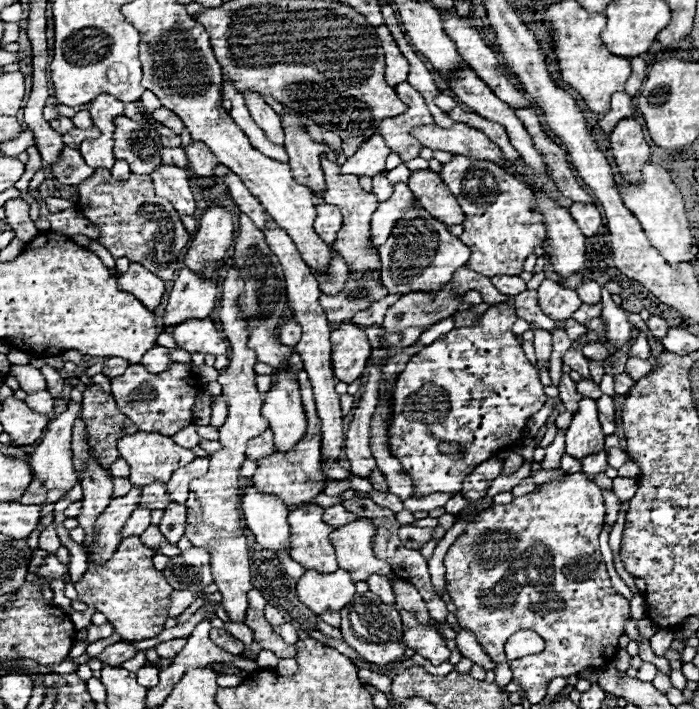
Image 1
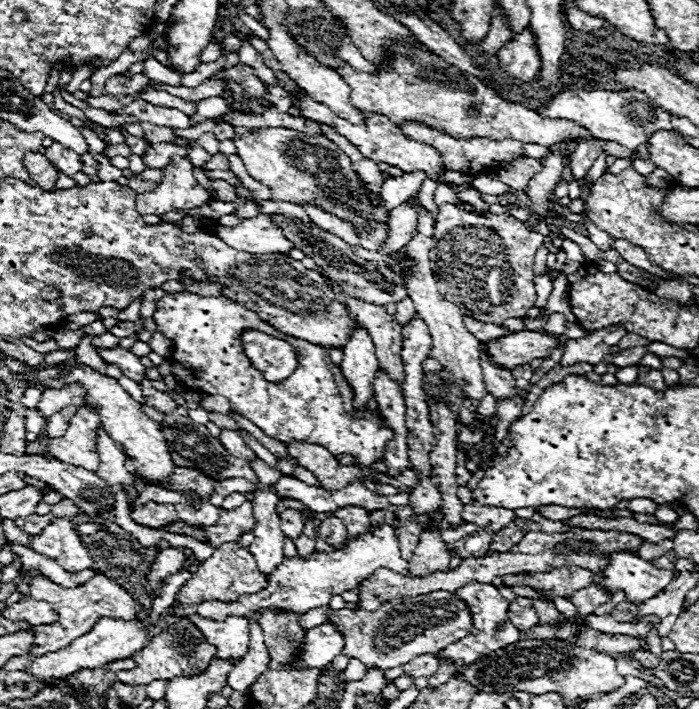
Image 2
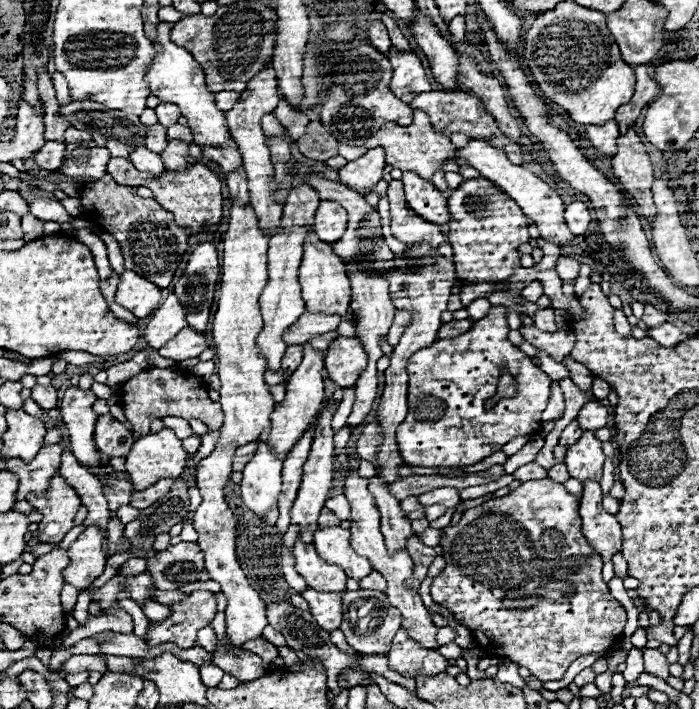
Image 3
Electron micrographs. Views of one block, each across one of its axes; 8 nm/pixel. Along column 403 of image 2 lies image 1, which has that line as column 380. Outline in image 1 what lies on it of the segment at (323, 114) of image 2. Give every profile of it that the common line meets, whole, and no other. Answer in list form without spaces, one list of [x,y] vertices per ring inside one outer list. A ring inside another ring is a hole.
[[[380,134],[370,136],[356,152],[342,164],[342,174],[356,174],[356,176],[376,176],[384,170],[386,158],[392,150],[386,146]]]

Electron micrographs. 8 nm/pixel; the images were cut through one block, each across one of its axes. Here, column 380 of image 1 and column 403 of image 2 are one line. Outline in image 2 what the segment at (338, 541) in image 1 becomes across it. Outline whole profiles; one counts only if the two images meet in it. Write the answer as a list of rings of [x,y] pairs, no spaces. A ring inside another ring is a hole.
[[[380,526],[376,532],[364,532],[360,538],[350,540],[344,548],[332,552],[314,552],[308,560],[302,560],[298,556],[284,558],[284,562],[272,574],[268,574],[268,586],[266,590],[258,592],[258,596],[246,596],[246,600],[234,600],[234,604],[176,604],[168,608],[168,614],[178,618],[200,614],[202,618],[210,620],[226,620],[228,616],[252,616],[266,608],[290,614],[306,614],[312,608],[326,606],[332,596],[340,596],[346,590],[354,590],[356,584],[366,580],[378,568],[390,568],[398,574],[408,574],[408,562],[400,556],[398,538],[392,526]]]

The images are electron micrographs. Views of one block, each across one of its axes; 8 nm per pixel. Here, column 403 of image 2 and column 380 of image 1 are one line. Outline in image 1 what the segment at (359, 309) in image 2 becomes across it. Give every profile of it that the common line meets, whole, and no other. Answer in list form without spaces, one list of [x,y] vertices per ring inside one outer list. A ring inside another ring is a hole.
[[[370,364],[366,370],[368,370],[366,390],[358,406],[354,408],[354,416],[352,416],[352,422],[348,424],[345,440],[346,456],[352,464],[350,472],[364,478],[368,478],[370,472],[376,468],[376,462],[368,446],[368,426],[378,402],[378,384],[382,382],[382,364]]]

